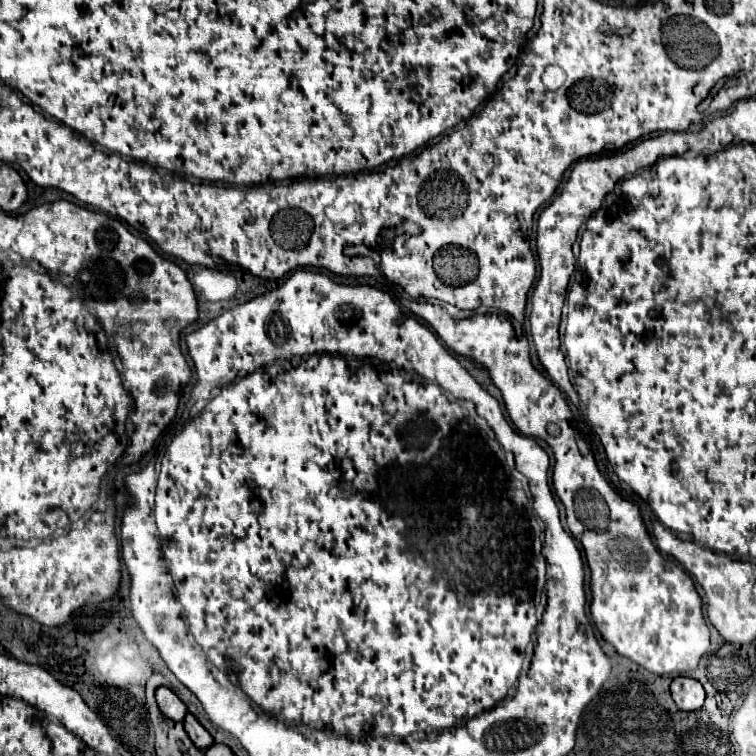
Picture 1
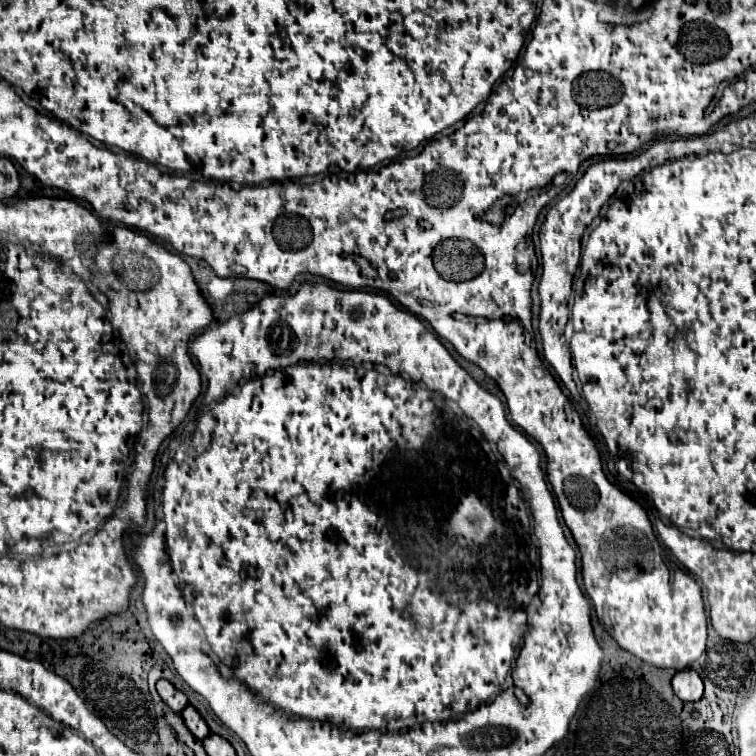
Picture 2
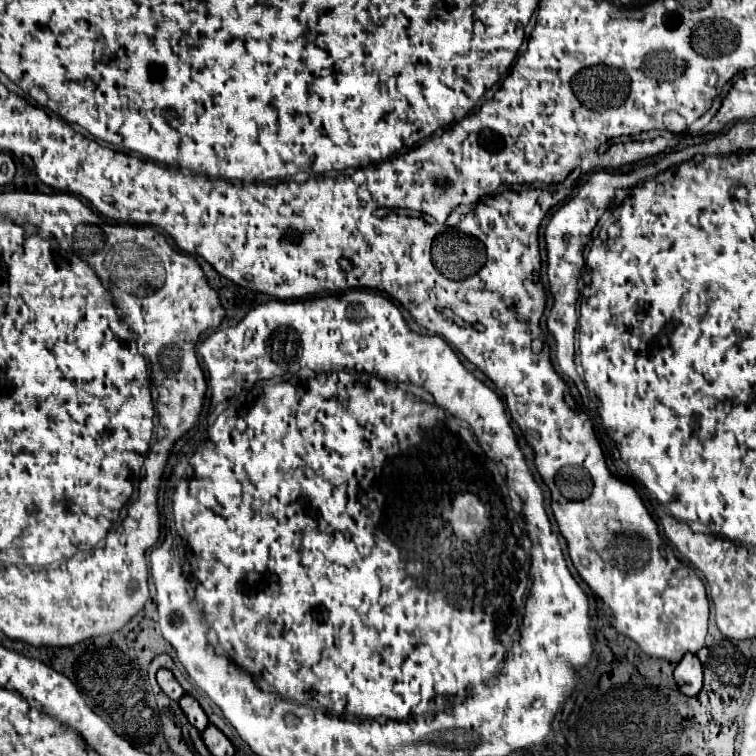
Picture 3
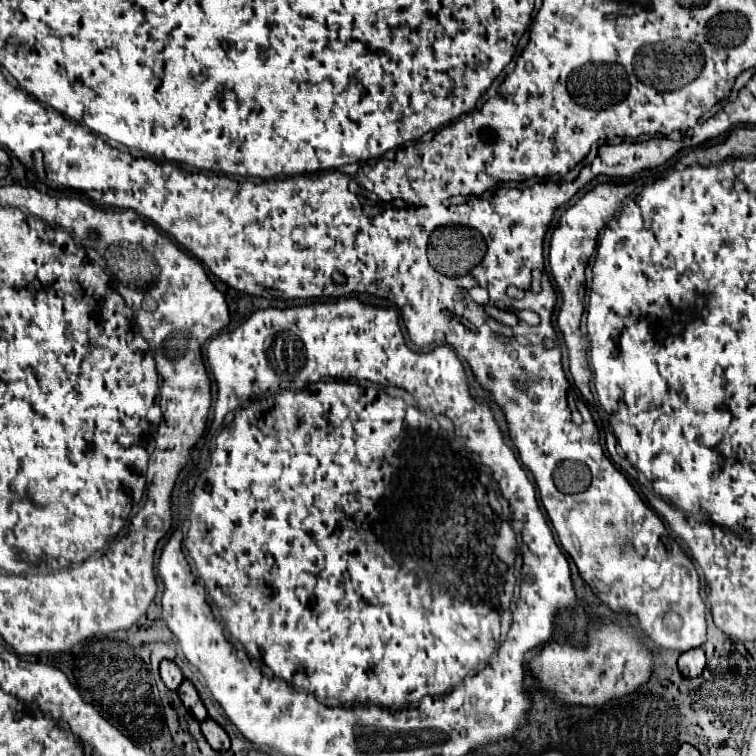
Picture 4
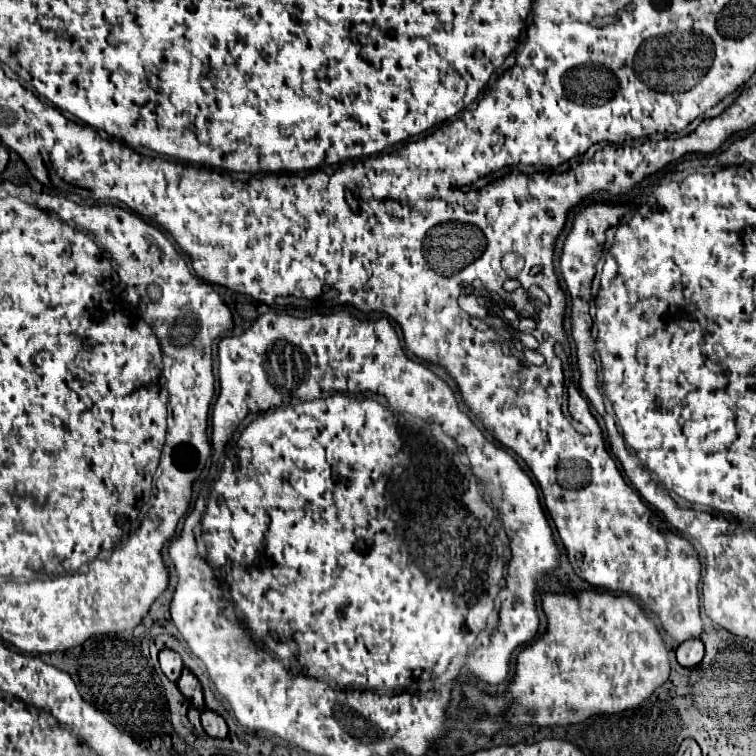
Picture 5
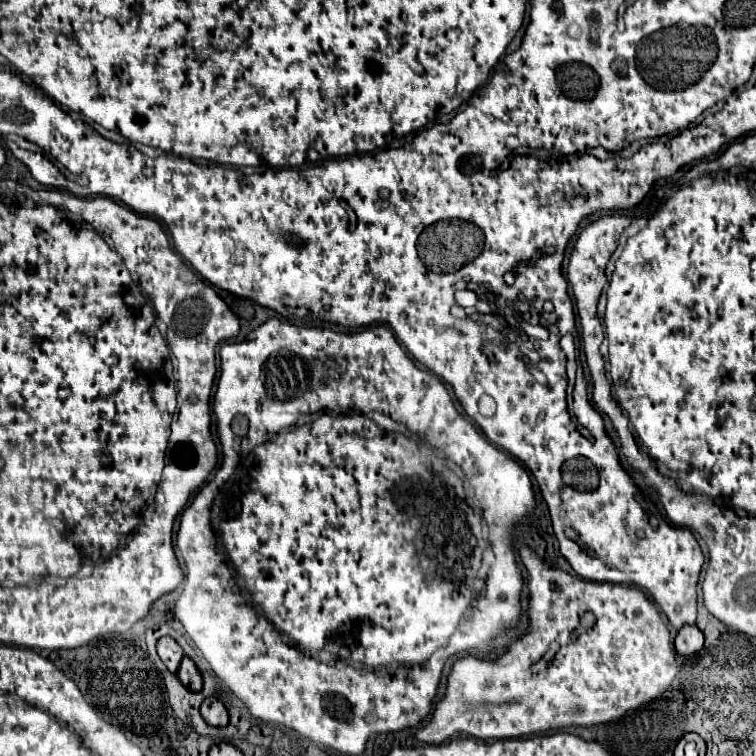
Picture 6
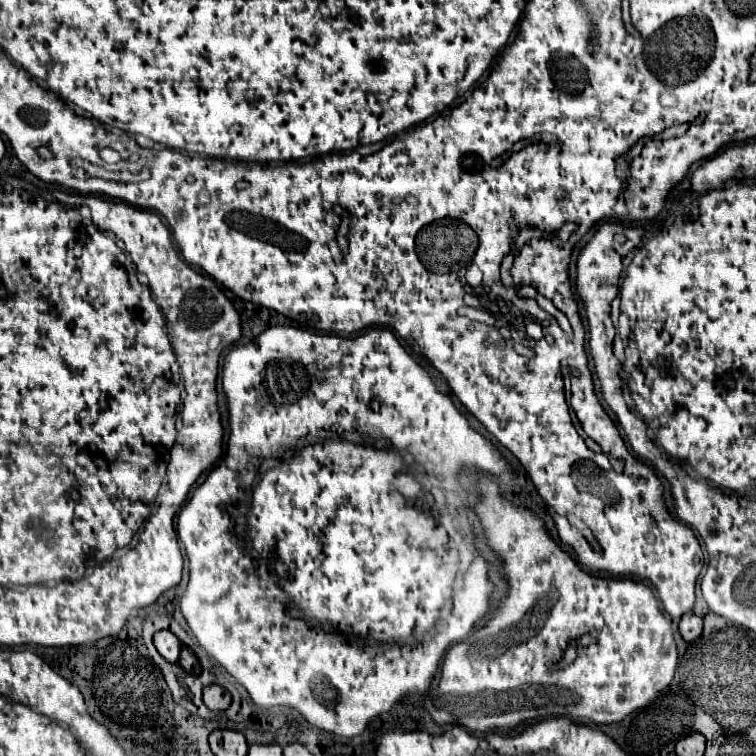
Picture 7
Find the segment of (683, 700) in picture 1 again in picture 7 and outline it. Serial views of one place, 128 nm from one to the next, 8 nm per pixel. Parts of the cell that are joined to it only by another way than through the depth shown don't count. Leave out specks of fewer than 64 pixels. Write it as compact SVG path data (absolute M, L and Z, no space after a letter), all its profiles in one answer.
M686 612L680 620L680 634L684 636L684 640L692 642L702 634L702 618L696 616L694 612Z

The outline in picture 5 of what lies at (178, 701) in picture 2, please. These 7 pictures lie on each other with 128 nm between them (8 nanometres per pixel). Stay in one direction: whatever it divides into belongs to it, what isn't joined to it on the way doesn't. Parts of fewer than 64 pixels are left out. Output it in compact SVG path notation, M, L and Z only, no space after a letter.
M164 648L160 652L160 666L162 666L162 672L168 676L168 680L176 682L180 672L182 672L182 668L184 668L184 662L180 660L178 652L174 652L170 648Z

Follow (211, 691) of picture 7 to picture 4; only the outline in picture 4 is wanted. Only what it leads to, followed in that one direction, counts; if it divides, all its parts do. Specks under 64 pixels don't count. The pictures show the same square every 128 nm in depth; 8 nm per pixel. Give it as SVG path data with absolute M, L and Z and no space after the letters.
M206 718L206 720L202 722L202 734L206 736L208 744L210 744L214 750L224 752L224 750L230 748L230 738L228 738L228 734L226 734L224 728L222 728L218 722L214 722L212 718Z

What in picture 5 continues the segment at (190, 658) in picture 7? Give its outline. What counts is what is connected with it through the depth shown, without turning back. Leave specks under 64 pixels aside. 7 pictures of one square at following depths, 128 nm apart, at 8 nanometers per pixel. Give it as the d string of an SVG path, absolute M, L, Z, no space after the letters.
M184 668L180 678L178 678L178 688L180 692L198 708L204 706L204 700L202 700L202 686L200 682L196 680L196 676L190 672L190 668Z

